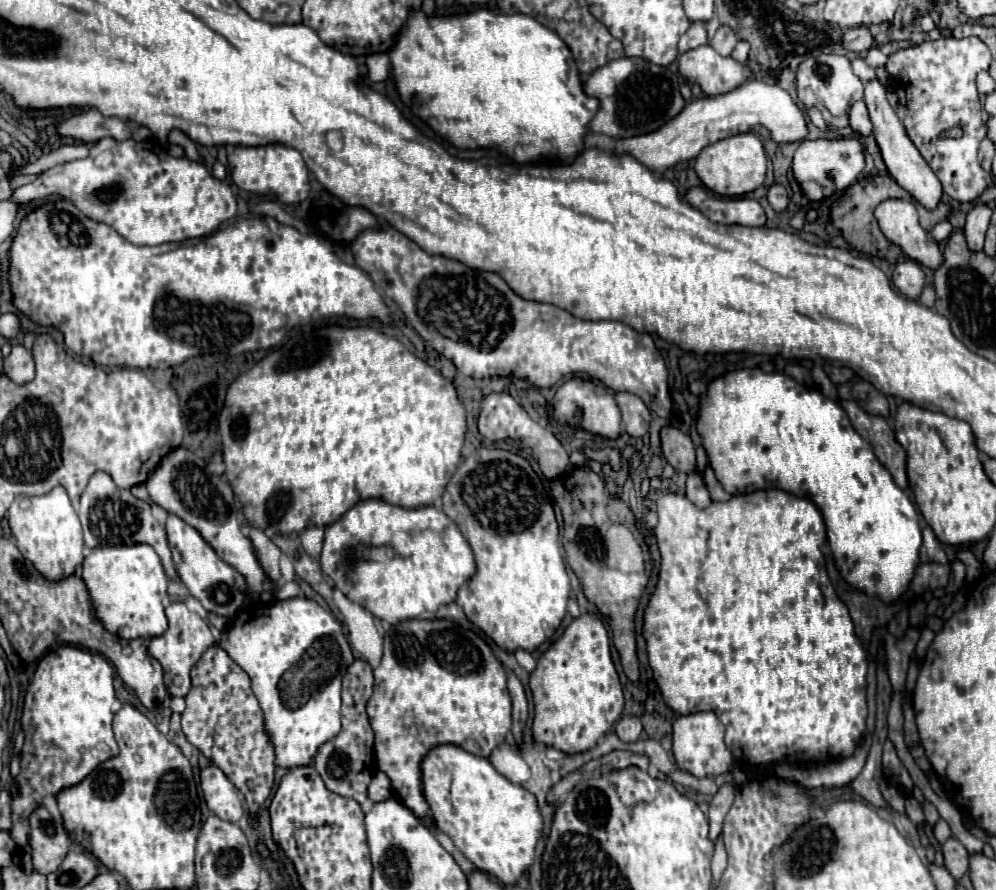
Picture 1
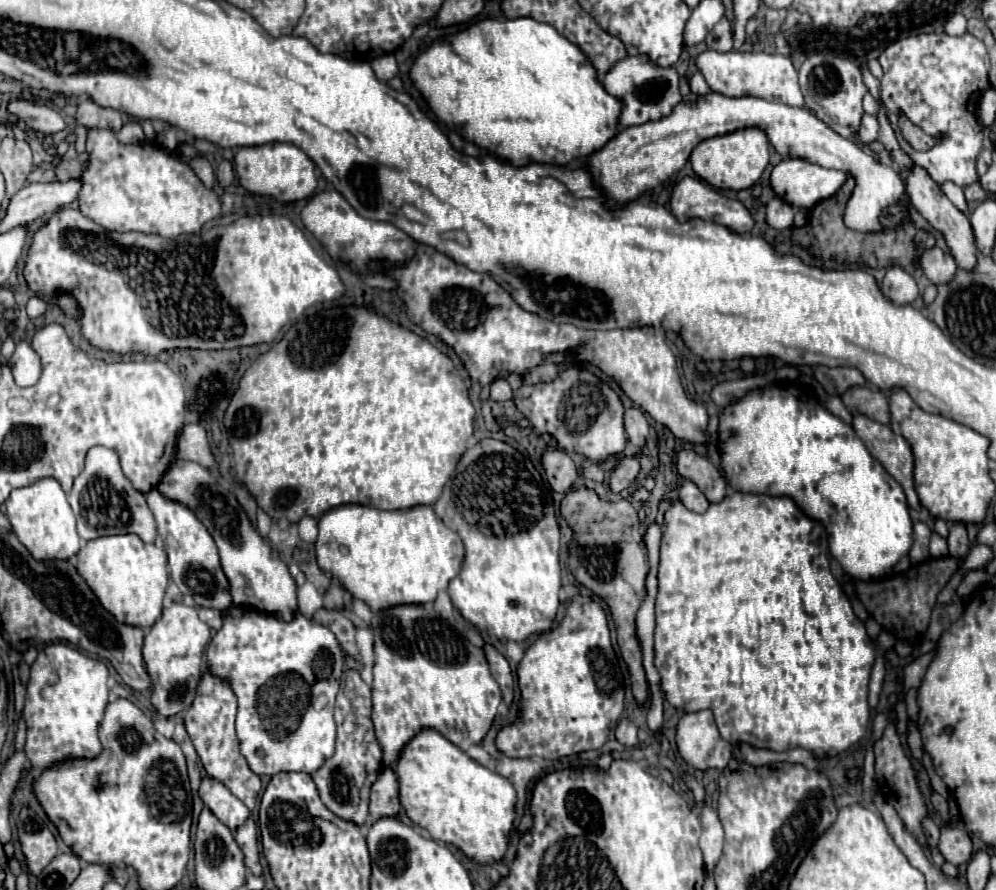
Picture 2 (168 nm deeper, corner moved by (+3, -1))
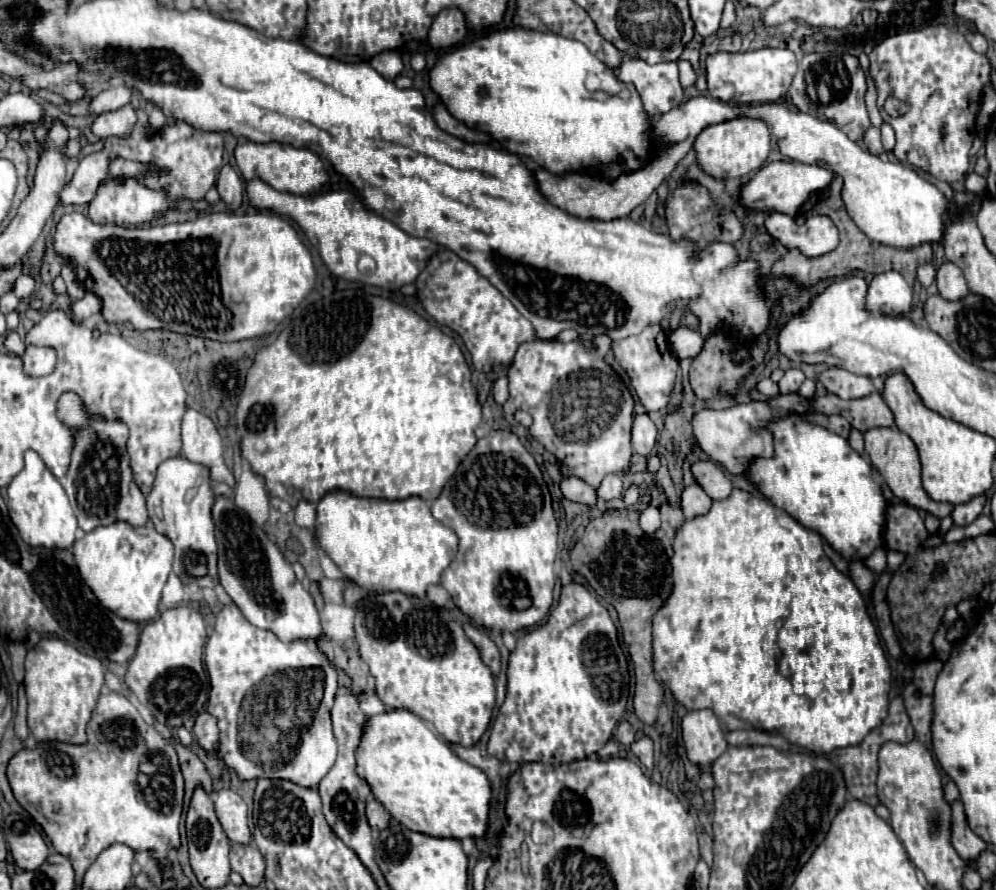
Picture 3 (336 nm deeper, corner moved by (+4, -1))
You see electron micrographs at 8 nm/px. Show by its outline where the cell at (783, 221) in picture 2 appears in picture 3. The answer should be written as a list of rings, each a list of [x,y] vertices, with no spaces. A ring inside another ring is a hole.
[[[769,211],[765,219],[765,227],[787,249],[797,247],[807,257],[829,253],[839,243],[837,227],[824,215],[814,215],[806,220],[806,225],[797,225],[791,215]]]

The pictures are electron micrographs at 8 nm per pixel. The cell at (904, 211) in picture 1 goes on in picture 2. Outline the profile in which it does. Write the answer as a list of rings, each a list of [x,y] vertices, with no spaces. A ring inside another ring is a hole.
[[[934,247],[934,249],[928,249],[922,253],[922,259],[920,259],[920,267],[924,271],[924,275],[936,283],[936,285],[944,285],[944,283],[950,283],[954,273],[956,273],[956,261],[952,261],[954,257],[950,257],[950,253],[944,253],[942,249]]]

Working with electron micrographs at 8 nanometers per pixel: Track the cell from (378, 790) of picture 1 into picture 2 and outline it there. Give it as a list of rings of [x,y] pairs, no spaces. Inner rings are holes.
[[[386,769],[372,785],[370,793],[370,819],[378,821],[384,817],[396,817],[400,811],[398,783],[392,769]]]

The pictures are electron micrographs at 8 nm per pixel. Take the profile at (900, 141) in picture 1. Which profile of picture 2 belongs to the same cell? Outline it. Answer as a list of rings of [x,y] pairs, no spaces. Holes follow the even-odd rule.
[[[914,167],[910,171],[910,175],[906,175],[906,191],[910,197],[912,207],[936,229],[942,233],[946,245],[950,247],[952,257],[956,259],[956,265],[964,271],[974,271],[976,267],[976,259],[978,259],[978,249],[976,249],[976,241],[974,241],[974,231],[970,225],[968,215],[964,215],[958,207],[954,207],[954,203],[940,191],[938,183],[926,173],[926,169],[922,167]]]

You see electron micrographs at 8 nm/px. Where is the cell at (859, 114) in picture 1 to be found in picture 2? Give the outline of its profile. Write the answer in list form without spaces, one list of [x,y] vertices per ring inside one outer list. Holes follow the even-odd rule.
[[[864,115],[862,117],[862,125],[860,125],[860,141],[862,143],[872,143],[878,139],[878,131],[880,131],[880,125],[878,125],[878,119],[872,117],[872,115]]]

